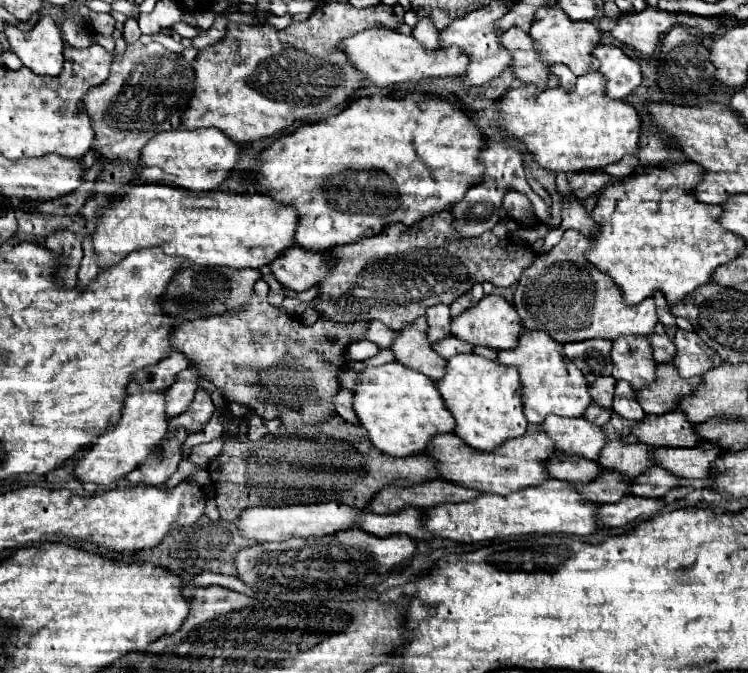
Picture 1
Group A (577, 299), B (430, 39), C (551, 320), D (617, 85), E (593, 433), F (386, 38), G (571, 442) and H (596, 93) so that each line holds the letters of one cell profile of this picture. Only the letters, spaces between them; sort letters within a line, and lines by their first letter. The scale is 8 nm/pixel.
A C
B
D
E G
F
H

